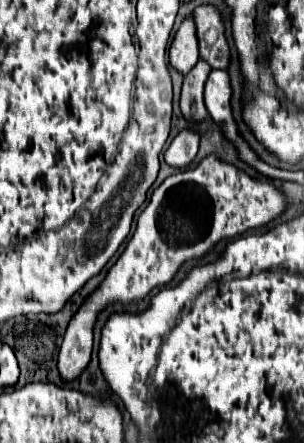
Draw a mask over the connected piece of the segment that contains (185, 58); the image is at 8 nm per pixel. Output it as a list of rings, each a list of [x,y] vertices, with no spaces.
[[[192,17],[184,19],[182,27],[174,35],[174,41],[168,51],[170,65],[186,75],[196,63],[198,63],[198,39],[196,39],[196,27],[192,23]]]

